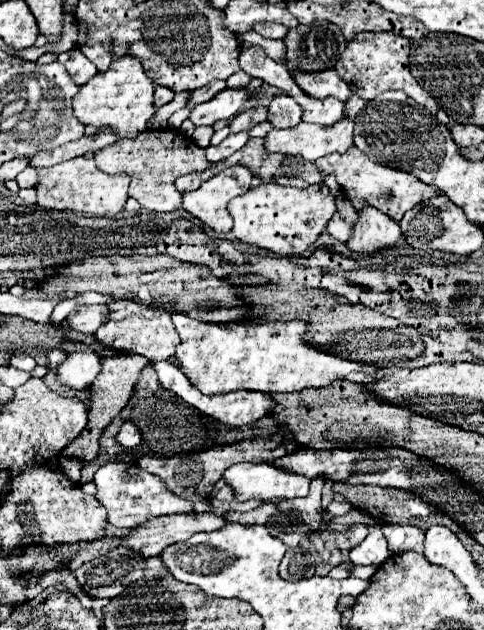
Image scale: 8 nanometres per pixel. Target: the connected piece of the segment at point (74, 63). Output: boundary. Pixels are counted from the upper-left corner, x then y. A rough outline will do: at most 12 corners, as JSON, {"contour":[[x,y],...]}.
{"contour":[[79,48],[57,56],[75,84],[89,82],[99,70]]}

